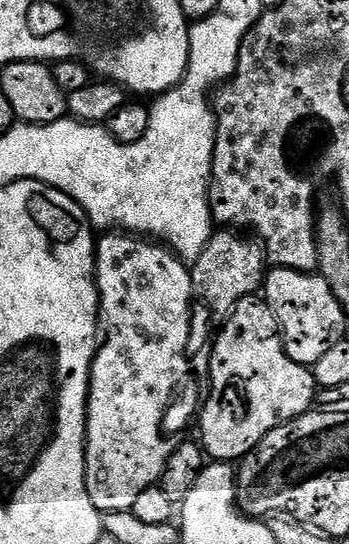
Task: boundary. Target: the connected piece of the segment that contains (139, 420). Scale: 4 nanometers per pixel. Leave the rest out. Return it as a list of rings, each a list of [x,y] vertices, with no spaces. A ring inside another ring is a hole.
[[[106,233],[97,240],[94,253],[94,279],[98,282],[98,313],[100,316],[101,339],[94,364],[90,370],[90,396],[86,406],[86,488],[92,505],[100,512],[129,511],[136,505],[136,497],[144,489],[155,486],[161,480],[162,471],[172,450],[169,435],[182,431],[190,423],[190,418],[200,411],[198,403],[198,383],[194,380],[194,367],[186,356],[190,347],[190,299],[195,298],[194,286],[190,280],[190,267],[179,259],[169,247],[146,237],[135,237],[130,233]]]

